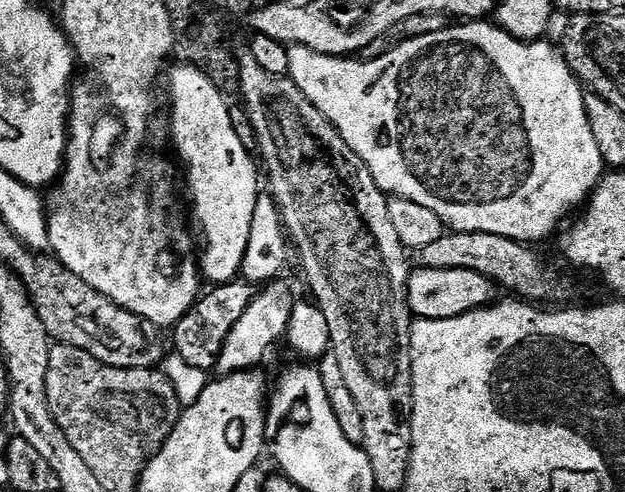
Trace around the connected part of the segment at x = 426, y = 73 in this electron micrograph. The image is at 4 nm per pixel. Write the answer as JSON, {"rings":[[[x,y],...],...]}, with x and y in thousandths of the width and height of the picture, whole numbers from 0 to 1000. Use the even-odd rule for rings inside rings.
{"rings":[[[747,41],[738,51],[742,53],[718,49],[706,65],[667,73],[667,81],[648,81],[627,102],[618,102],[608,118],[587,118],[581,126],[573,126],[576,120],[568,114],[534,118],[514,106],[501,106],[486,93],[467,91],[462,100],[459,150],[475,171],[475,179],[488,187],[494,205],[539,260],[552,293],[558,293],[558,301],[565,301],[565,309],[578,317],[597,366],[614,394],[661,407],[661,415],[674,415],[674,423],[699,431],[702,445],[723,470],[789,472],[789,480],[862,496],[856,492],[878,482],[888,465],[896,465],[894,449],[901,435],[910,433],[918,419],[926,423],[938,413],[968,352],[962,301],[955,301],[955,285],[949,285],[949,266],[942,262],[942,244],[936,236],[934,177],[920,148],[907,136],[907,120],[890,96],[886,102],[875,81],[837,85],[786,41]]]}

